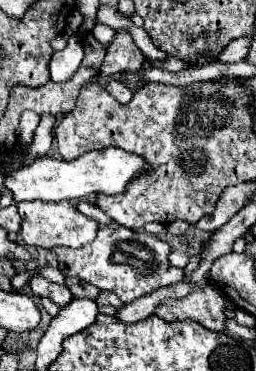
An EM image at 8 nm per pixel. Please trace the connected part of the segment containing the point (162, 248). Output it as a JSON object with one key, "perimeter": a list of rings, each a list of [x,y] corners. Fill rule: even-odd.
{"perimeter":[[[80,201],[78,211],[98,219],[100,227],[98,227],[96,239],[90,245],[84,245],[78,249],[70,249],[70,247],[56,247],[54,249],[58,255],[58,269],[66,277],[78,277],[82,283],[90,283],[90,285],[104,289],[104,291],[114,291],[122,303],[132,303],[134,299],[138,299],[138,297],[142,297],[142,295],[146,295],[158,287],[166,287],[166,285],[182,281],[184,269],[170,265],[168,255],[172,249],[166,241],[162,241],[160,237],[154,237],[150,233],[132,231],[124,225],[118,225],[112,217],[108,217],[94,203]],[[124,265],[128,265],[132,271],[138,271],[138,277],[130,277],[132,281],[122,281],[120,269]],[[140,275],[142,275],[142,279],[140,279]]]}

